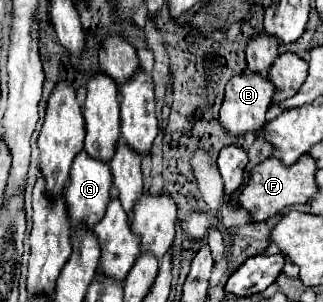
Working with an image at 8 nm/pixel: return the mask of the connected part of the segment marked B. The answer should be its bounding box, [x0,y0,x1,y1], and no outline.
[221,74,275,136]

